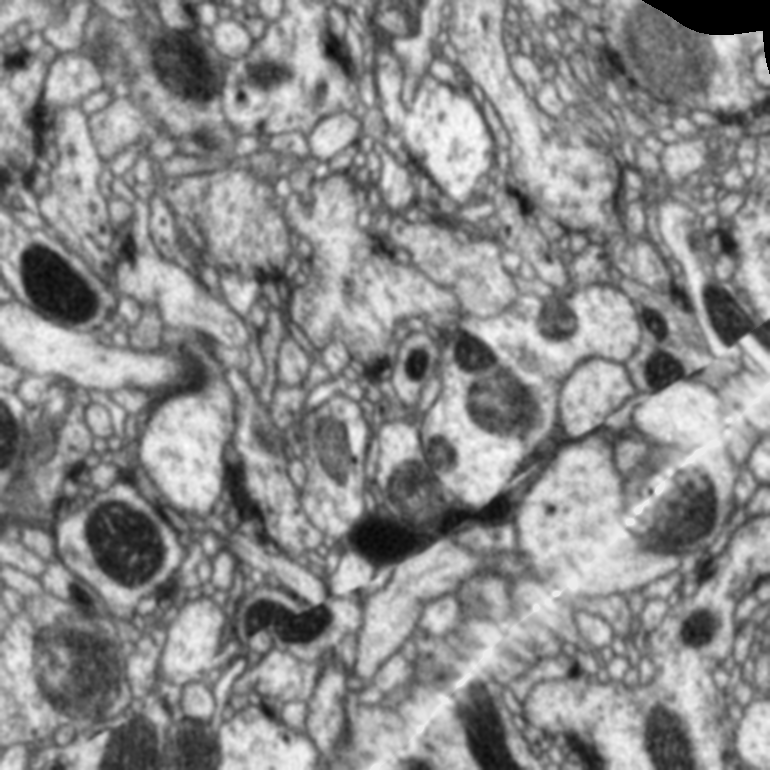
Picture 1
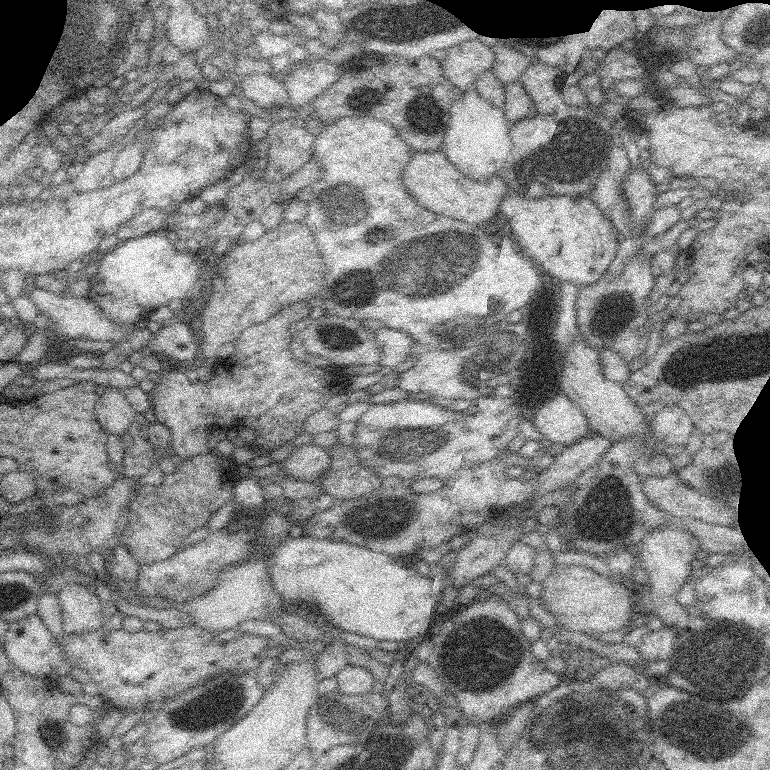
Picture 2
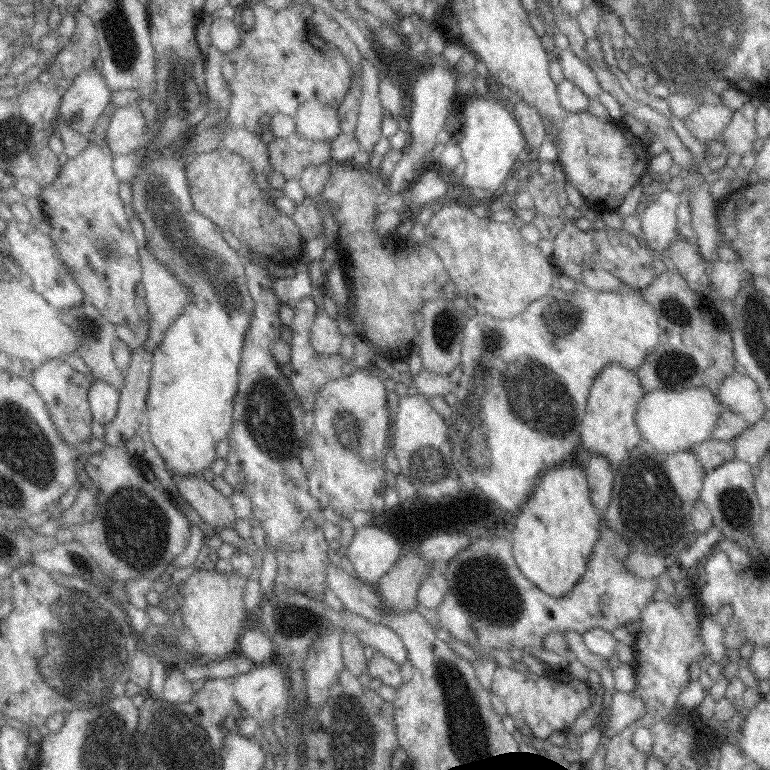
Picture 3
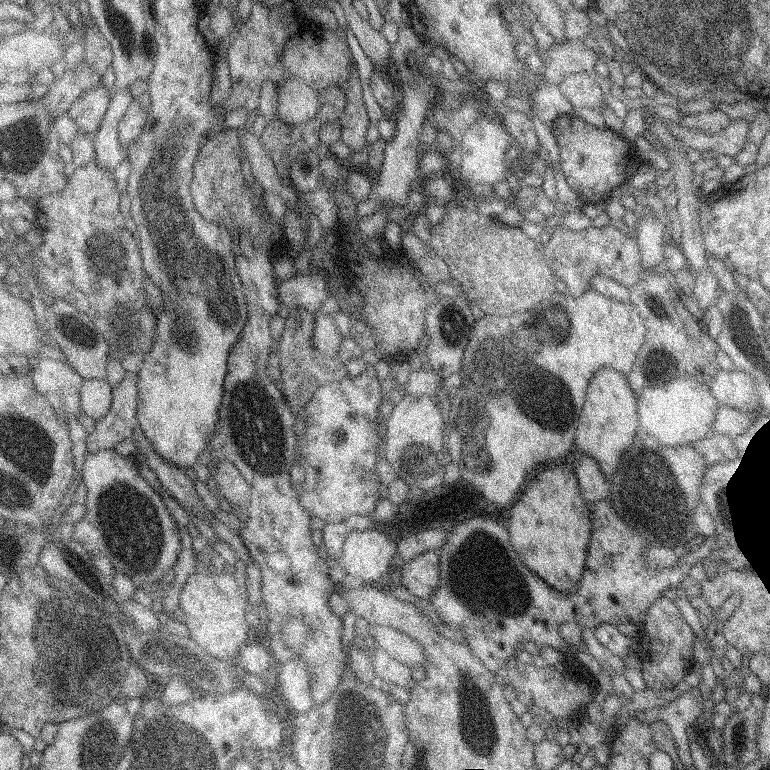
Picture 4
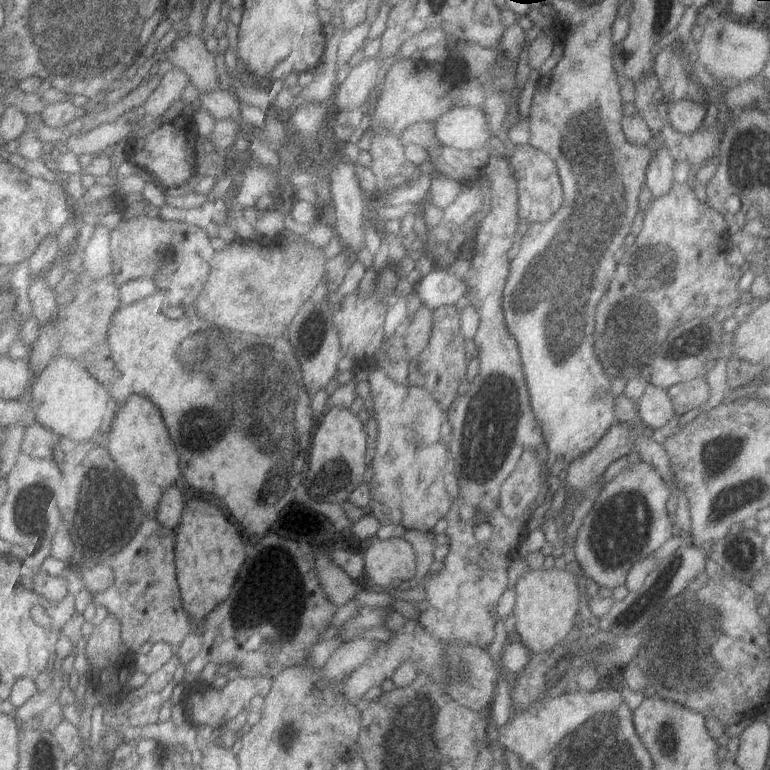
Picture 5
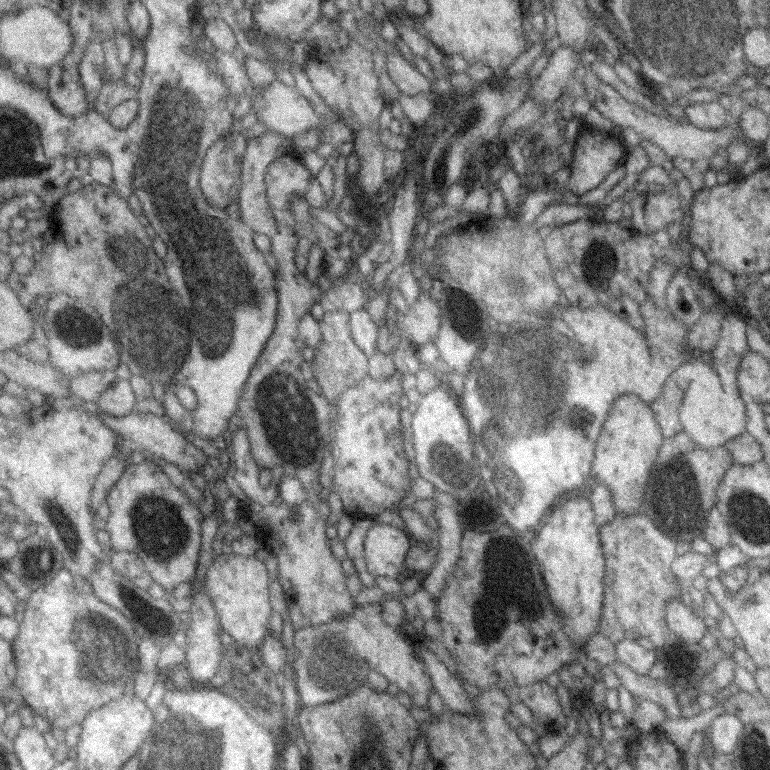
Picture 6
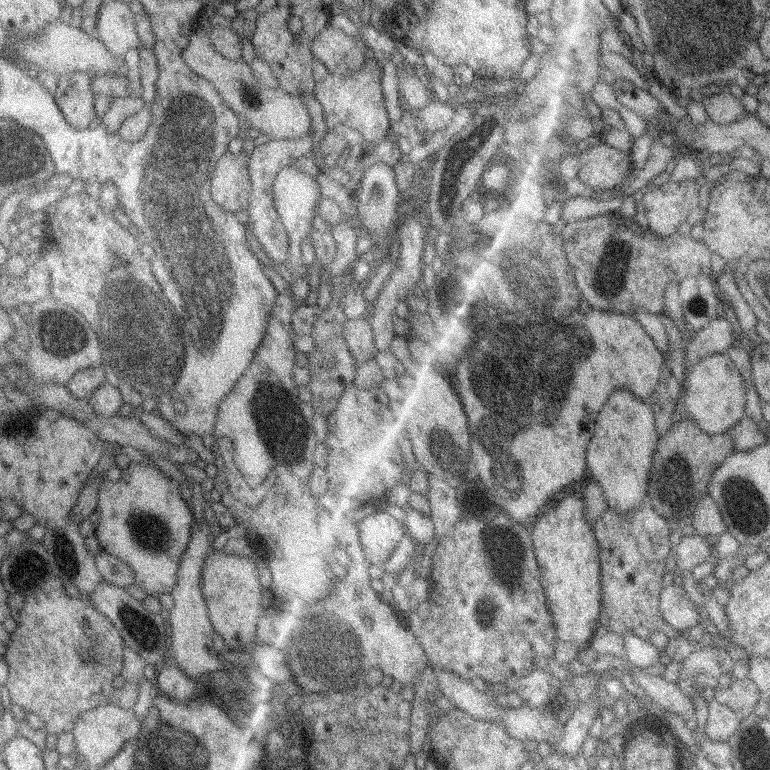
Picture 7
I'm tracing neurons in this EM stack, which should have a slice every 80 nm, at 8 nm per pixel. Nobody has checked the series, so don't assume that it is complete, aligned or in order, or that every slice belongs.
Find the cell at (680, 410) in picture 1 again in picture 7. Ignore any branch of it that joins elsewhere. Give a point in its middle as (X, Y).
(713, 393)

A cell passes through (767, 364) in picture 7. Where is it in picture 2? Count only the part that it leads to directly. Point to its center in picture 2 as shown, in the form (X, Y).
(467, 61)

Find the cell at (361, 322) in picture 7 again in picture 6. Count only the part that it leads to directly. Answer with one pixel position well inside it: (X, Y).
(366, 331)

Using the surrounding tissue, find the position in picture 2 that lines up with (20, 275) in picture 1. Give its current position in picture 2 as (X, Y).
(187, 742)

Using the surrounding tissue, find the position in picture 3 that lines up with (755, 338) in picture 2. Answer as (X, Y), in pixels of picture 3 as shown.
(485, 748)

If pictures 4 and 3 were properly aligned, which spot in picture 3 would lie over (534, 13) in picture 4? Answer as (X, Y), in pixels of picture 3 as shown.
(554, 12)

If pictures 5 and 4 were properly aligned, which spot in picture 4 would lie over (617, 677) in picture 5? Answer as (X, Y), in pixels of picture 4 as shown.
(150, 683)

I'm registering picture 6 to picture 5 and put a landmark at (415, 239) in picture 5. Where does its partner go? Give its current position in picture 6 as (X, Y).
(338, 233)

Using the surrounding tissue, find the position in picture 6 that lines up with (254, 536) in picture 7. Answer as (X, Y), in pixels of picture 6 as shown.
(267, 531)

